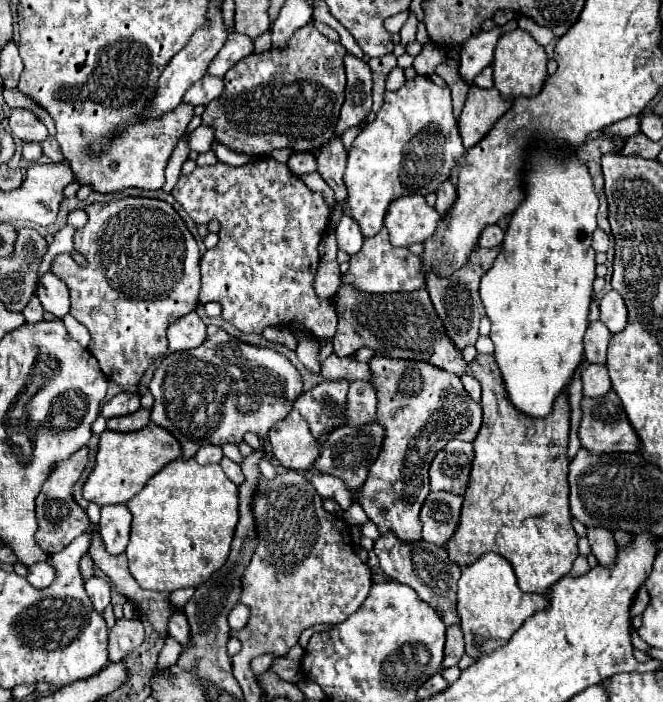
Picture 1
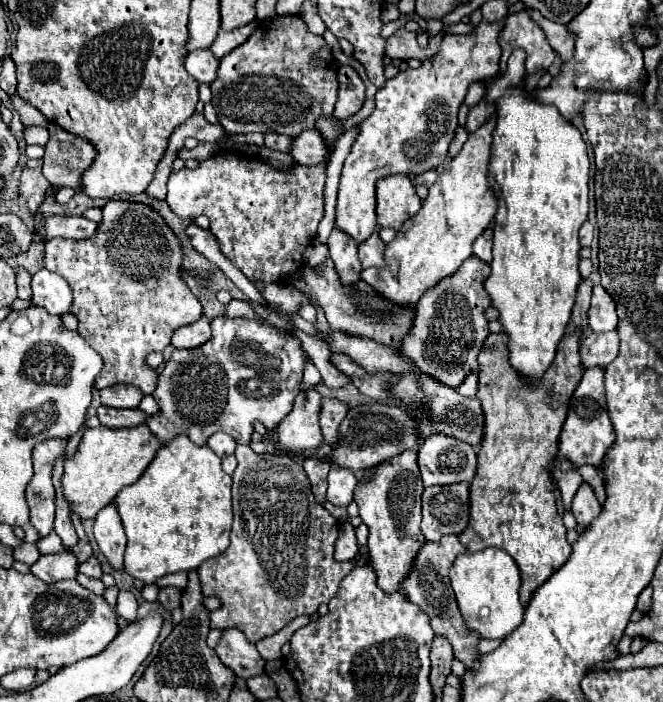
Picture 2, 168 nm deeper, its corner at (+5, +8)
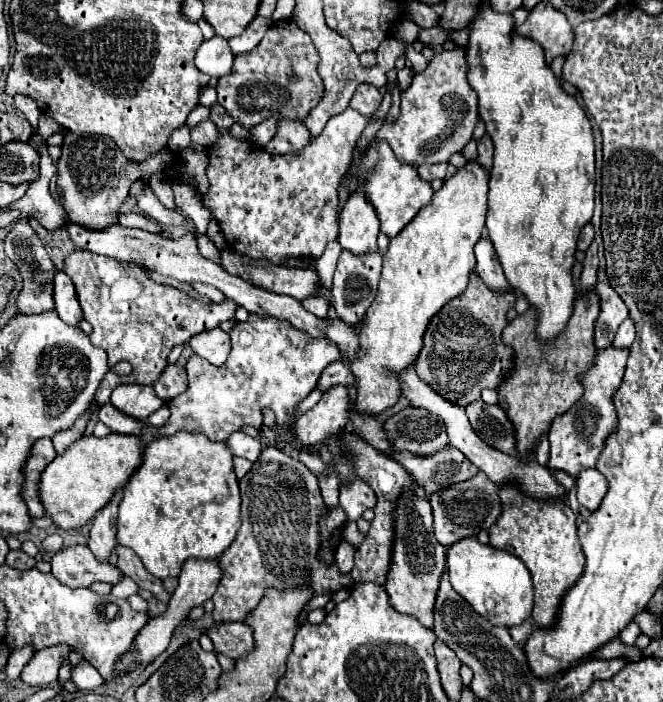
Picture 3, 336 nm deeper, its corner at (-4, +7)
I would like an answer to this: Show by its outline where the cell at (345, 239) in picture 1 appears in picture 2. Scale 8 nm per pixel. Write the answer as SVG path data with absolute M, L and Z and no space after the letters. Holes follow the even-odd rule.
M334 228L328 238L328 250L330 250L330 258L334 260L334 268L340 276L340 282L344 286L354 286L356 282L362 280L360 272L364 268L358 258L358 244L352 242L348 234L342 234L342 230Z

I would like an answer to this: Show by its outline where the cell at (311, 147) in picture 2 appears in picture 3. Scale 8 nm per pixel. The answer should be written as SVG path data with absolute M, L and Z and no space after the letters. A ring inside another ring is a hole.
M277 123L277 135L271 143L267 143L263 149L273 155L285 155L285 153L299 153L303 147L307 147L313 141L311 133L303 123Z

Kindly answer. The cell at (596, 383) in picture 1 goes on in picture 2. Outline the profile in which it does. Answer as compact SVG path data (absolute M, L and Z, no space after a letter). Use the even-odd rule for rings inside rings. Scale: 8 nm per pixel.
M616 330L606 334L596 334L596 332L586 334L580 348L584 368L592 368L592 366L606 368L618 356L618 348L620 348L620 342L618 342Z

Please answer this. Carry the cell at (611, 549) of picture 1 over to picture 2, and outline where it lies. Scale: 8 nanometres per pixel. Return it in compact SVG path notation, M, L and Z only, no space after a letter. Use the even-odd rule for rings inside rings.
M582 482L572 500L572 514L574 514L576 522L582 528L586 528L598 516L598 512L600 512L600 502L598 502L594 490L590 488L590 484Z

